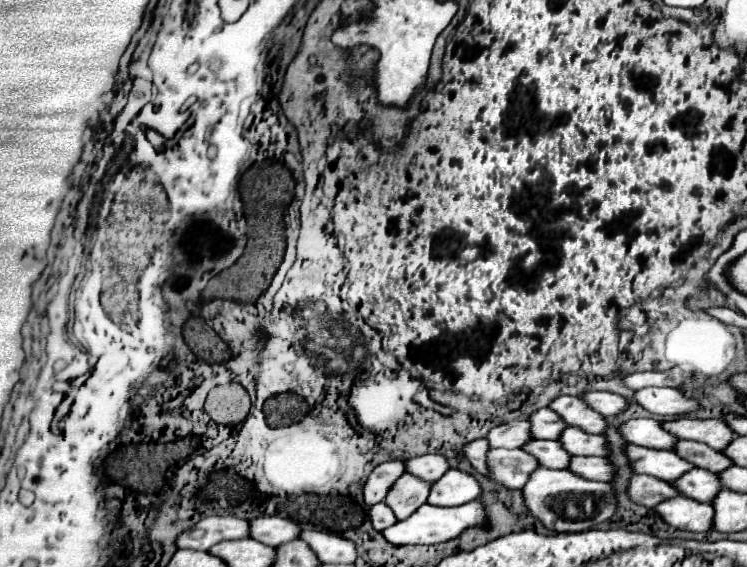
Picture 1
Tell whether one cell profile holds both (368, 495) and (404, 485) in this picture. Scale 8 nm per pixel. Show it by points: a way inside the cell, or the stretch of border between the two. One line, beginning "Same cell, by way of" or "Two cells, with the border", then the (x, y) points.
Two cells, with the border (382, 503), (388, 489), (404, 473)

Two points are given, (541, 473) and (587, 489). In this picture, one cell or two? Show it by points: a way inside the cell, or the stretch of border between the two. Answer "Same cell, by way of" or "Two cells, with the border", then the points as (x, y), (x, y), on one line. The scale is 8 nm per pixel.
Same cell, by way of (565, 480)

